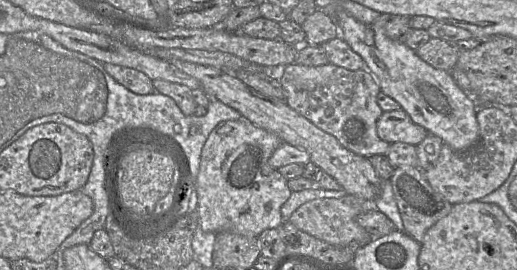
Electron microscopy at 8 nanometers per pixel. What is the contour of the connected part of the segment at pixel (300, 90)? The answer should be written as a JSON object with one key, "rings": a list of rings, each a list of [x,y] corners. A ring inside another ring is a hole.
{"rings":[[[328,63],[322,66],[289,64],[277,71],[285,102],[318,128],[333,135],[346,149],[369,158],[387,155],[390,144],[379,138],[377,120],[383,110],[377,103],[380,86],[371,72],[351,71]]]}

